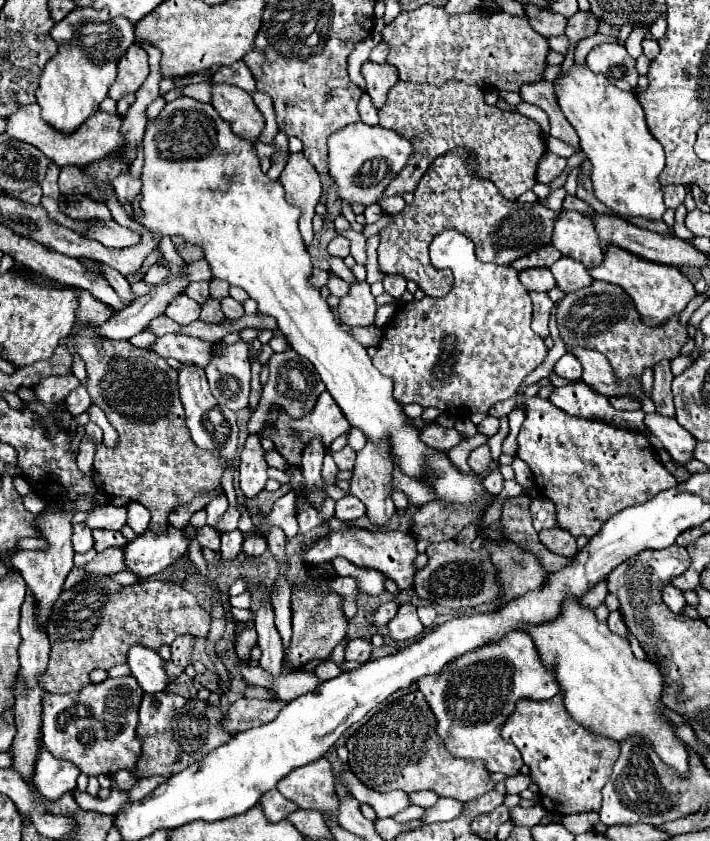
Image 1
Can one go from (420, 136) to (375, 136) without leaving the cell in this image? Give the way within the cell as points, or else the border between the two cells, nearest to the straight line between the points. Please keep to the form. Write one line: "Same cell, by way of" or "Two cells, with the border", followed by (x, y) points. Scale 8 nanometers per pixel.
Two cells, with the border (395, 176), (398, 176), (399, 172), (407, 165), (413, 153), (413, 147), (410, 140), (407, 140), (404, 136), (401, 136), (394, 130), (378, 125)

